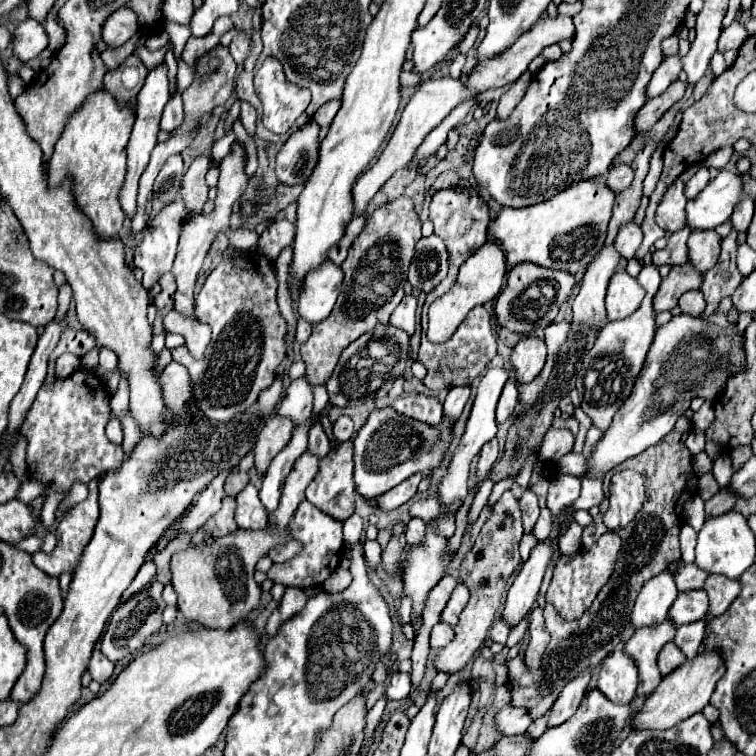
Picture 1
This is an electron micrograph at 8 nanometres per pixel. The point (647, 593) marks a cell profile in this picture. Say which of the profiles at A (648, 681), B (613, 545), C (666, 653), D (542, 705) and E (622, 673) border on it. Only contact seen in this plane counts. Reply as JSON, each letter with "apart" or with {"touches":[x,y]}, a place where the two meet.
{"A":{"touches":[653,626]},"B":"apart","C":"apart","D":{"touches":[639,592]},"E":"apart"}

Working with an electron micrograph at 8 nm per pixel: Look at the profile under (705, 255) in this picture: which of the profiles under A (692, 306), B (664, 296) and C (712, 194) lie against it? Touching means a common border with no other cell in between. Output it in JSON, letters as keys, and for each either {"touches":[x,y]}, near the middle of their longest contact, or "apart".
{"A":"apart","B":{"touches":[695,268]},"C":{"touches":[702,230]}}

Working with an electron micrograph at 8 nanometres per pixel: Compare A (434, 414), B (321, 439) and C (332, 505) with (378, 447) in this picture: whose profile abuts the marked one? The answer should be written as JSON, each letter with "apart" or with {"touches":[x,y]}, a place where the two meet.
{"A":{"touches":[416,419]},"B":"apart","C":{"touches":[353,467]}}

